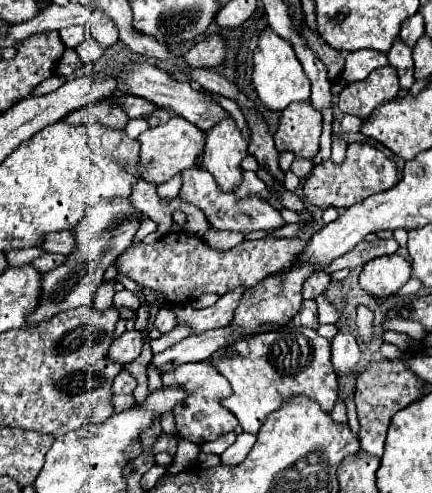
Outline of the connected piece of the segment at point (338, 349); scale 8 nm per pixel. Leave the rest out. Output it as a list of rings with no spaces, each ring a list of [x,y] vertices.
[[[339,332],[333,340],[331,340],[331,364],[335,366],[335,374],[337,376],[347,376],[359,374],[359,358],[361,358],[361,350],[357,346],[357,340],[353,334],[349,332]]]

